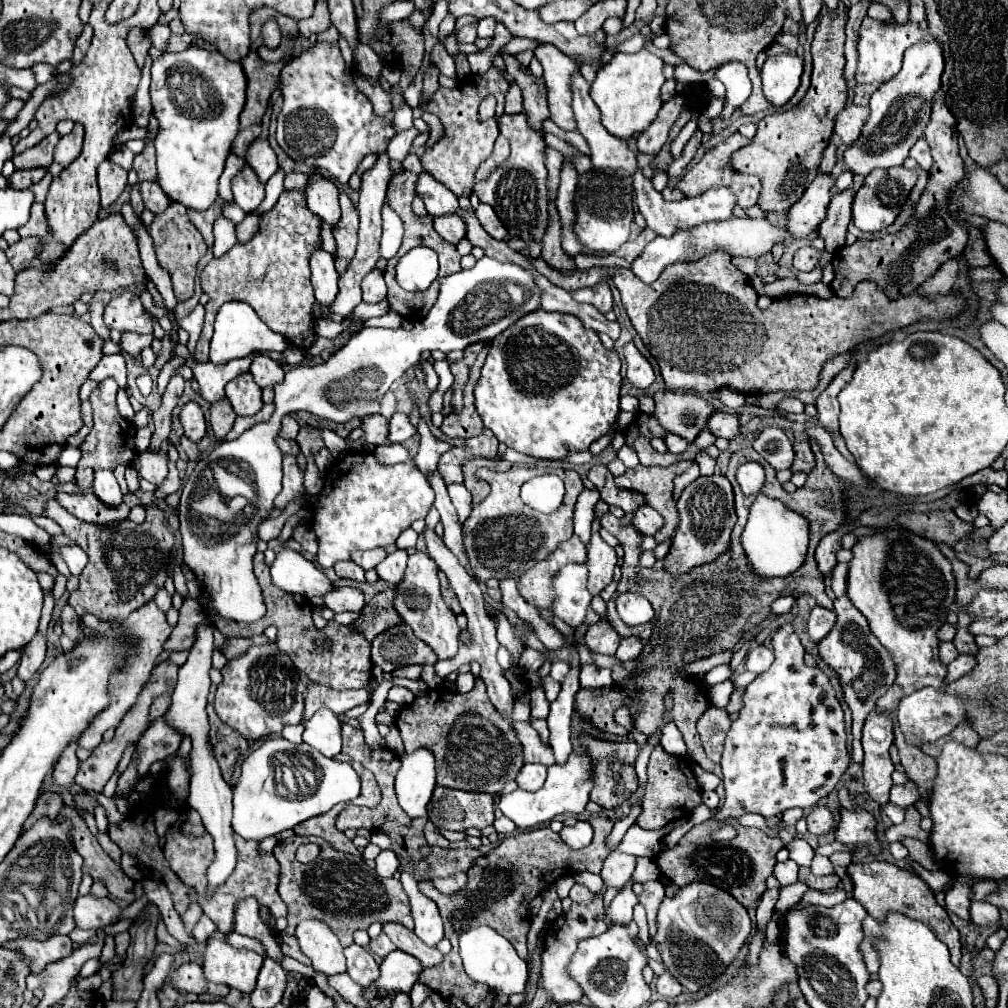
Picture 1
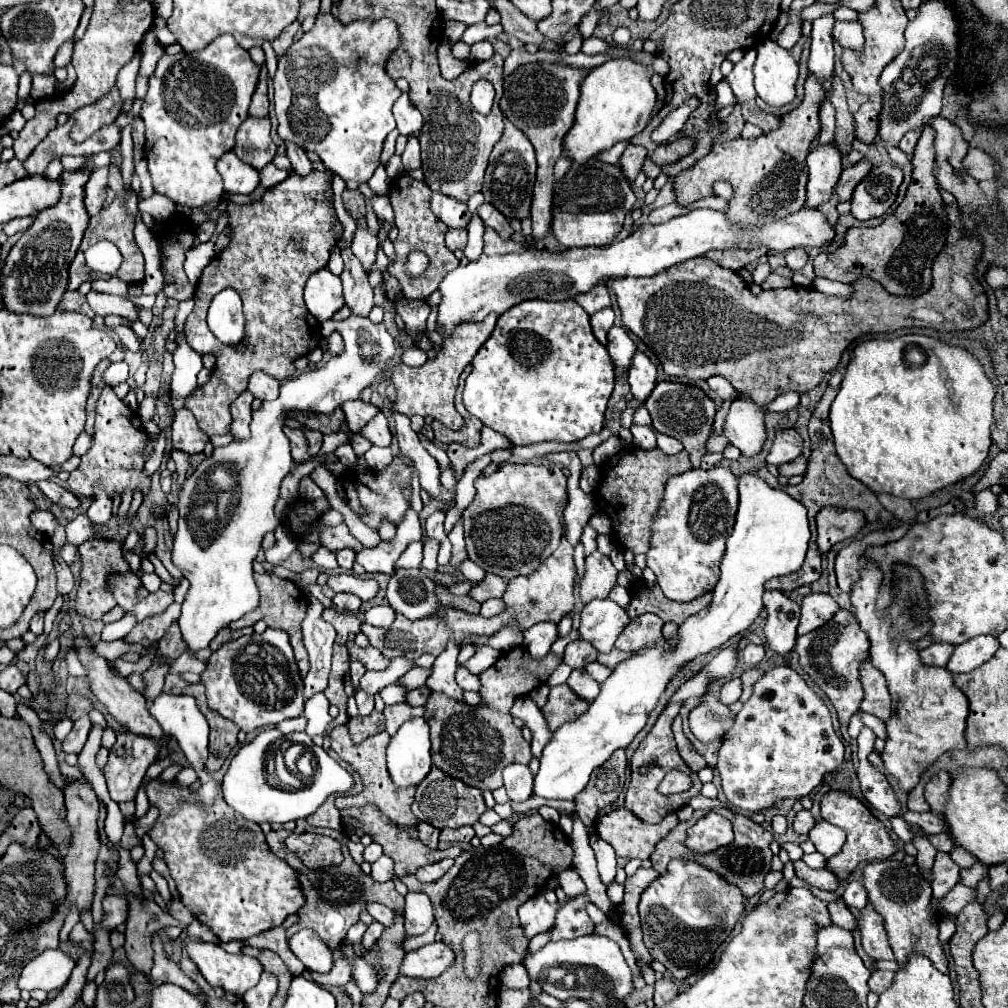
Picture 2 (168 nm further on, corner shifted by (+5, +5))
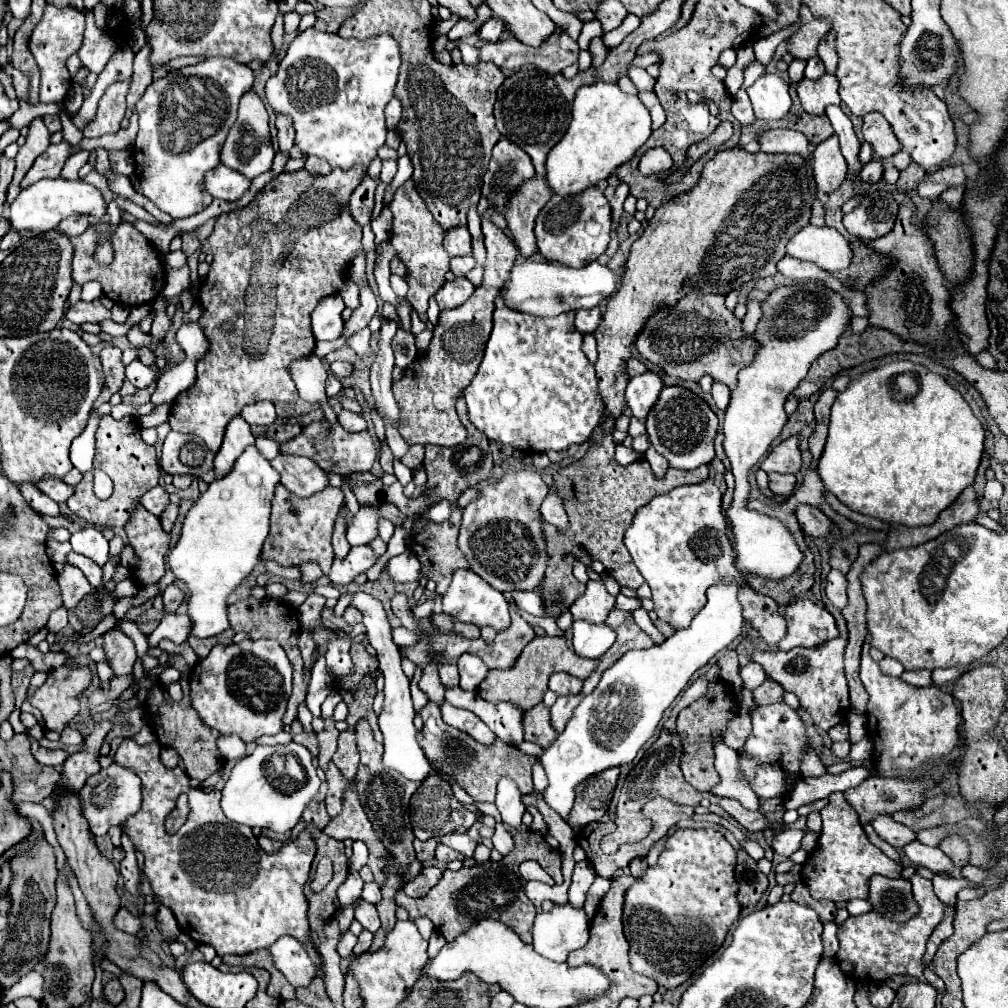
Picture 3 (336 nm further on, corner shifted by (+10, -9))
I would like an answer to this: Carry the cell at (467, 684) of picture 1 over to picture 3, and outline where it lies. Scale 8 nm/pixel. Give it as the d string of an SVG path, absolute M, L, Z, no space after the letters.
M460 686L444 688L446 700L450 700L454 706L474 712L494 734L498 734L508 744L520 744L524 740L524 712L522 708L514 704L490 704L480 698L478 692L464 692Z

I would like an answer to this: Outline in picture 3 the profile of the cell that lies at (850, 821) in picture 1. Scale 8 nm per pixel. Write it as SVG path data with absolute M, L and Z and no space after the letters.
M842 792L830 796L830 804L820 810L822 816L822 834L814 856L808 856L802 868L802 882L810 888L814 898L828 898L832 902L848 902L854 898L868 896L868 880L874 874L882 874L888 878L898 878L902 866L888 858L880 848L870 844L868 836L864 834L858 814L854 808L844 800Z

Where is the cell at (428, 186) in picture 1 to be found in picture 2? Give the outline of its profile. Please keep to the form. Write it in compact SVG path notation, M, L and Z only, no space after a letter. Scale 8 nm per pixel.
M445 194L431 196L431 210L449 228L467 228L467 224L471 222L471 212L467 210L467 204L457 202L455 198L449 198Z

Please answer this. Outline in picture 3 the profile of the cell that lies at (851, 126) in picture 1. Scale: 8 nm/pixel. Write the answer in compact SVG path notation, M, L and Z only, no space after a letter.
M872 112L864 116L862 134L864 134L864 140L872 146L874 156L882 160L894 156L902 148L902 144L896 140L892 132L892 126L886 122L886 118L880 112Z

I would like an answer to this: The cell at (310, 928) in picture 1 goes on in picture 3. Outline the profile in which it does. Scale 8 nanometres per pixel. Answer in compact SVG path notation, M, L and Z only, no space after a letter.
M282 936L280 940L276 940L276 944L270 946L270 952L274 956L276 968L296 988L308 986L314 980L314 976L318 976L318 966L308 956L306 946L300 940L292 936Z

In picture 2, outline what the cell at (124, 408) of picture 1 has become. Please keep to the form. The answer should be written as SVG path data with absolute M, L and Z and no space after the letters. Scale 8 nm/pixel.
M123 362L112 363L103 373L103 380L106 385L115 387L116 385L126 382L129 376L129 367Z

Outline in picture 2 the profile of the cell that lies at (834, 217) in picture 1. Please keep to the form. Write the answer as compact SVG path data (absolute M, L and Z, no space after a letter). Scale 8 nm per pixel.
M861 160L861 162L857 162L857 166L849 166L849 168L843 170L843 174L841 174L839 182L837 182L837 188L835 188L841 202L851 198L855 186L869 174L871 168L873 168L873 164L869 160Z

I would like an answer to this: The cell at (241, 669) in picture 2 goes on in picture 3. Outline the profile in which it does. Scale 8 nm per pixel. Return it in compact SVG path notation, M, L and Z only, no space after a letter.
M244 640L230 646L214 646L208 658L190 672L190 698L198 716L224 736L236 734L244 744L264 734L284 730L286 704L292 690L292 666L276 640Z

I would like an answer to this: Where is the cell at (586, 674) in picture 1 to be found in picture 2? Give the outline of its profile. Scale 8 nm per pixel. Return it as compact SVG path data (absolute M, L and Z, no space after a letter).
M573 670L571 676L567 678L567 684L571 686L573 694L587 702L591 702L599 694L599 682L595 682L585 670Z

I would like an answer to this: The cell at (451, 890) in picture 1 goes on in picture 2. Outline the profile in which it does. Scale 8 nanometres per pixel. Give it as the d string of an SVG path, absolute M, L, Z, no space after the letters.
M445 858L445 860L441 860L441 862L435 862L435 864L429 864L429 866L425 866L425 868L419 868L419 870L415 872L415 878L417 878L419 882L435 882L435 880L441 878L451 866L453 866L453 860L451 860L451 858Z

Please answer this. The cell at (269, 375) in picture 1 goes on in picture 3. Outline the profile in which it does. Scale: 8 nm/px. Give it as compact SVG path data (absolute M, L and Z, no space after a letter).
M254 402L248 404L240 416L250 424L250 426L266 426L272 424L276 414L274 414L274 404L272 402Z

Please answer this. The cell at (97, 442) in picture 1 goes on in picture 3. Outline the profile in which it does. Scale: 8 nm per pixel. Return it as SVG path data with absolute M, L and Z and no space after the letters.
M110 414L100 418L98 430L96 430L96 458L94 458L94 468L106 472L112 482L114 482L114 494L108 500L100 500L94 494L94 474L88 472L84 474L82 482L74 488L74 494L66 500L68 508L98 526L110 526L110 528L122 528L134 508L140 504L140 498L144 492L148 492L150 488L158 486L160 480L160 468L156 464L156 450L154 446L148 446L142 438L140 438L140 426L134 418L122 418L122 420L114 420Z

